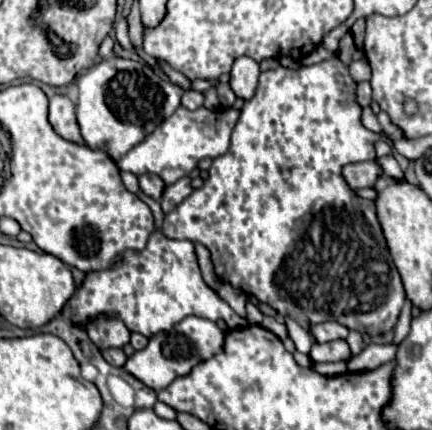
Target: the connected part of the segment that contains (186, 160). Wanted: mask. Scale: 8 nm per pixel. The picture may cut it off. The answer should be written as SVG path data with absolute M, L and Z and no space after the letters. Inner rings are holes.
M179 106L173 112L173 116L169 116L163 124L159 124L159 128L155 132L151 132L151 136L147 136L147 140L143 140L143 144L137 144L135 148L131 148L131 152L127 152L127 156L123 156L117 162L117 166L119 166L119 170L131 172L135 176L157 174L169 186L175 180L187 176L191 170L195 170L199 160L223 156L229 150L231 132L237 124L237 118L239 118L237 108L209 110L209 108L201 106L191 112L183 106Z

